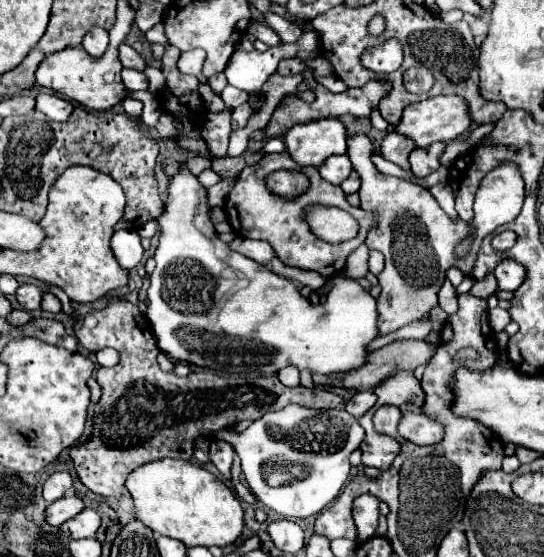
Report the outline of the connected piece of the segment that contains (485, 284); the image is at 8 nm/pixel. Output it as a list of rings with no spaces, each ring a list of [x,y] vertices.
[[[490,272],[483,280],[475,282],[470,293],[478,298],[487,299],[497,288],[498,284],[494,273]]]

